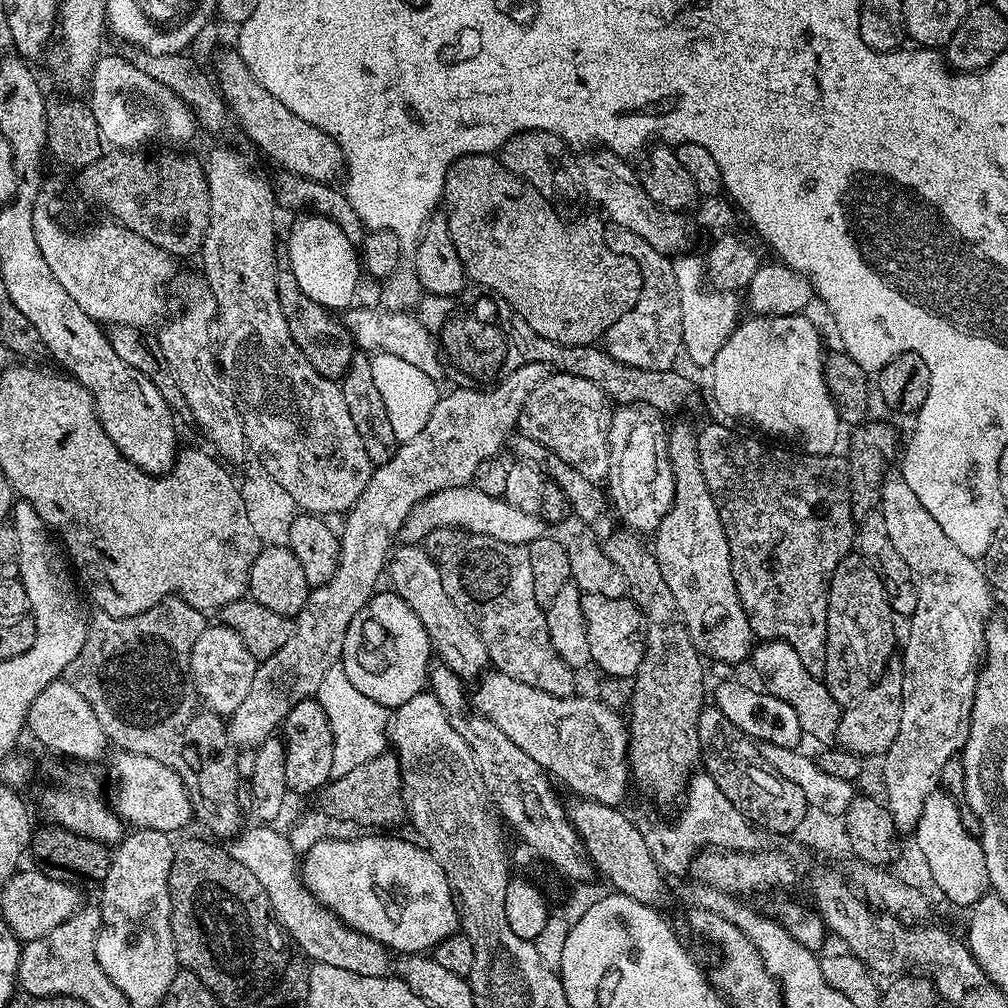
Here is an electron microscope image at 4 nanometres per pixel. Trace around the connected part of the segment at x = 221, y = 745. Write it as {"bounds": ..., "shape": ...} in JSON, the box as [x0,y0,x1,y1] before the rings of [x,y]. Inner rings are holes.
{"bounds":[66,596,242,838],"shape":[[[168,596],[162,602],[150,606],[150,610],[142,610],[142,614],[134,614],[130,618],[114,618],[110,614],[100,612],[89,619],[86,642],[82,646],[82,650],[78,650],[78,658],[74,658],[74,662],[70,662],[66,679],[70,686],[78,690],[78,693],[82,694],[87,702],[90,702],[90,707],[94,710],[99,725],[102,726],[102,730],[106,730],[109,745],[115,746],[122,752],[133,752],[139,756],[154,758],[154,762],[162,762],[162,766],[174,770],[174,774],[178,774],[178,778],[182,778],[188,796],[192,799],[192,811],[195,819],[201,820],[214,835],[232,838],[242,828],[242,823],[240,824],[240,764],[236,761],[237,749],[230,742],[225,721],[217,716],[211,708],[204,707],[200,697],[197,696],[196,687],[192,685],[192,671],[190,670],[190,654],[194,650],[194,642],[198,642],[198,634],[202,634],[205,630],[206,621],[204,620],[206,620],[205,613],[182,602],[176,596]]]}

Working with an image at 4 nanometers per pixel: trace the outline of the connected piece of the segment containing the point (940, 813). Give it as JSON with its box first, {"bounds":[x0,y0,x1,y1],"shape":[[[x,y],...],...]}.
{"bounds":[914,790,990,906],"shape":[[[943,790],[933,792],[930,798],[926,798],[926,802],[922,806],[922,814],[914,826],[914,832],[916,832],[916,844],[918,847],[920,847],[920,856],[922,859],[924,859],[924,864],[926,867],[928,867],[928,872],[930,875],[932,875],[933,882],[940,887],[941,894],[944,895],[945,898],[948,899],[952,904],[965,904],[965,906],[971,906],[978,903],[978,901],[982,899],[982,897],[989,891],[990,885],[988,883],[988,875],[986,874],[986,858],[982,854],[982,846],[980,845],[979,839],[977,839],[973,833],[972,836],[970,833],[968,833],[968,828],[966,825],[964,825],[965,813],[962,811],[962,808],[962,813],[960,813],[960,808],[956,804],[959,804],[957,797],[949,796],[947,792]]]}

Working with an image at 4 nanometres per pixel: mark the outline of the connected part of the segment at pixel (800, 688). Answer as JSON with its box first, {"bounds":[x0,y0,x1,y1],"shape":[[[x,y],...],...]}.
{"bounds":[750,640,842,744],"shape":[[[785,640],[763,641],[753,649],[750,662],[766,682],[766,690],[774,697],[790,702],[790,706],[794,707],[801,731],[807,737],[809,735],[818,742],[829,744],[835,741],[841,722],[842,706],[830,694],[823,679],[806,670],[802,658],[799,658],[798,652],[789,643]]]}

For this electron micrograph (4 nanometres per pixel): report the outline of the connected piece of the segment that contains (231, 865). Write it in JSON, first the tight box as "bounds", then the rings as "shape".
{"bounds":[170,840,290,1005],"shape":[[[184,840],[175,845],[174,862],[170,866],[170,930],[174,934],[176,963],[193,971],[216,996],[221,1005],[244,1004],[260,997],[276,983],[290,959],[285,933],[272,914],[270,898],[262,890],[262,882],[227,851],[211,848],[204,840]]]}

